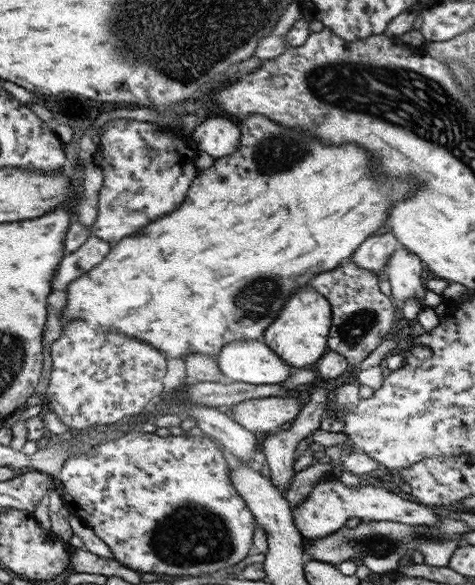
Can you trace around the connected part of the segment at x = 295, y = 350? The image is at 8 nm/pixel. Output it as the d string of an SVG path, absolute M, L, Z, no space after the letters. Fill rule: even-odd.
M299 288L291 294L280 310L278 317L267 327L261 340L276 355L293 369L304 369L304 366L317 364L327 352L327 339L333 320L331 305L325 296L315 289Z

